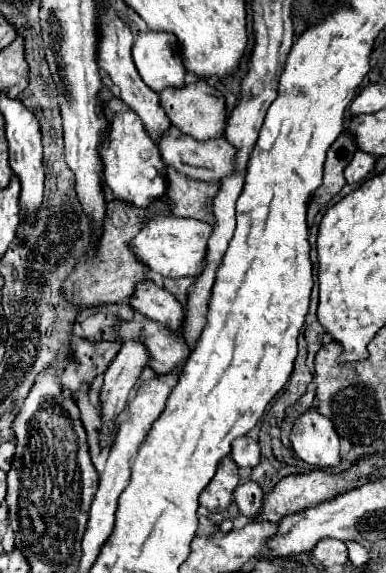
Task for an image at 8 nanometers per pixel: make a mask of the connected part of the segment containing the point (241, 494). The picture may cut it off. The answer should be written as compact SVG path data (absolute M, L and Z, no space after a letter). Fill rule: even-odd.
M244 481L234 491L234 501L238 503L240 513L250 517L250 519L260 515L262 497L264 497L264 491L262 491L262 487L256 481Z

